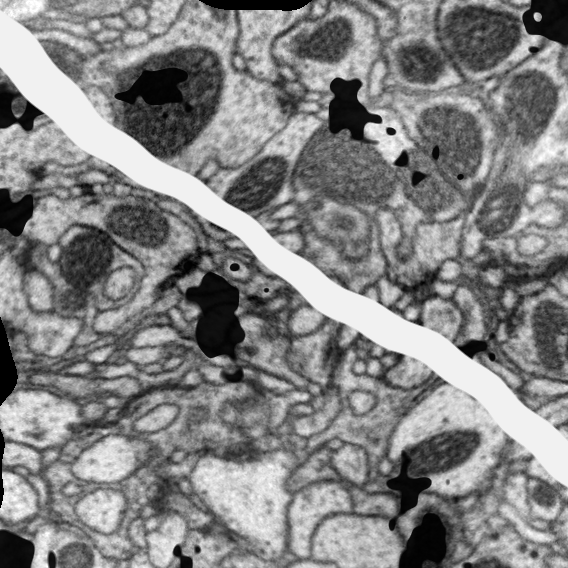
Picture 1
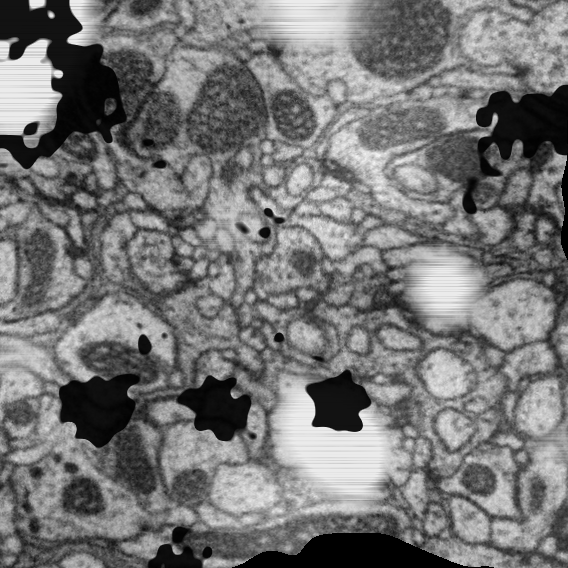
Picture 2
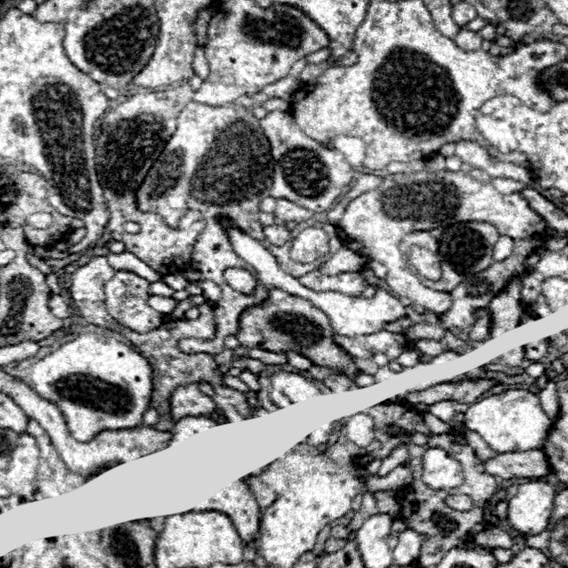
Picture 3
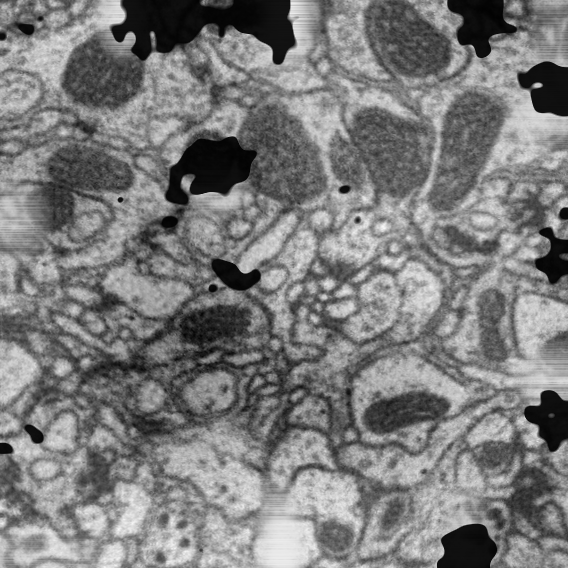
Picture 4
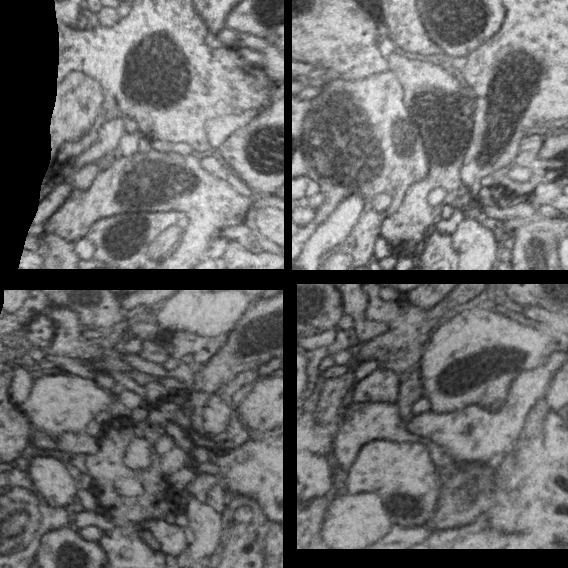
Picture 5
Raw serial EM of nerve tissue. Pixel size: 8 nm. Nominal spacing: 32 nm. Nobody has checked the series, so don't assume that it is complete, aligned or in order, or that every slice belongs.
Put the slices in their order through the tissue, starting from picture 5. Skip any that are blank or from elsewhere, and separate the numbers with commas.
5, 4, 3, 2, 1

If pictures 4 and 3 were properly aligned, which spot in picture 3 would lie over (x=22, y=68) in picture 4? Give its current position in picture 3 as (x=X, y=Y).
(x=500, y=94)

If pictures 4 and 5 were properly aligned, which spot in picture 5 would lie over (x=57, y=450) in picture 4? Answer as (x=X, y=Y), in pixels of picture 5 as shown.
(x=136, y=470)

